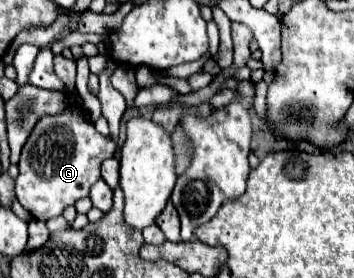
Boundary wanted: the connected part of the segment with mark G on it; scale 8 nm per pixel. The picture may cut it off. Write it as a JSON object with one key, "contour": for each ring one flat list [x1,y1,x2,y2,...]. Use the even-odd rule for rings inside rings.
{"contour":[[68,107,60,115,44,115,34,125,20,157,20,175,16,177,16,199,32,217,48,221,62,215,68,205,88,197,90,187,100,179,100,165,112,157,116,145,110,137,100,135,84,109]]}

